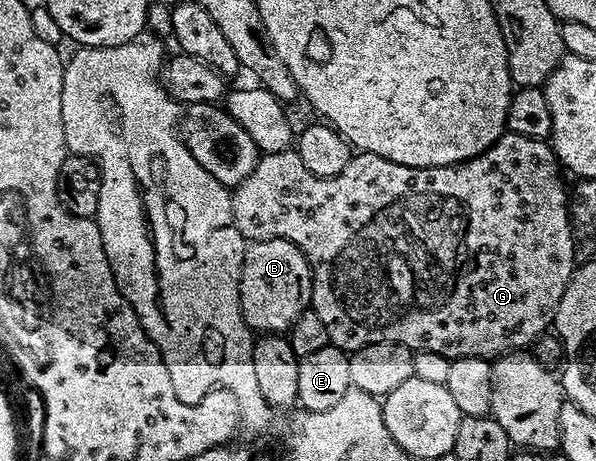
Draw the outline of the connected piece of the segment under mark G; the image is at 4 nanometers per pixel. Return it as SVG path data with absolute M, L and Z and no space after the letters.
M511 131L500 136L486 152L480 152L478 156L462 160L459 164L438 168L416 168L391 162L374 152L358 151L339 174L316 176L307 170L307 166L303 166L303 158L299 158L296 150L267 152L258 159L255 170L251 170L251 174L247 174L247 178L232 189L233 223L241 239L246 242L281 236L299 246L313 272L311 310L319 314L323 326L327 326L329 343L336 348L352 354L366 344L402 344L419 352L434 352L450 358L496 358L510 350L524 349L524 344L531 343L545 327L548 329L552 325L563 290L567 290L567 282L573 277L573 224L569 221L569 196L565 193L560 171L557 153L545 140Z

